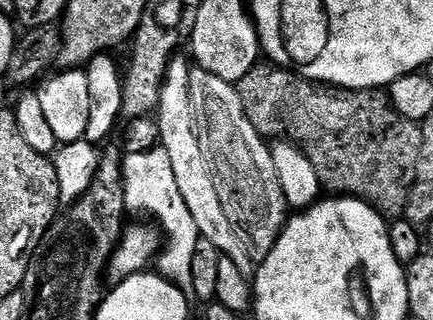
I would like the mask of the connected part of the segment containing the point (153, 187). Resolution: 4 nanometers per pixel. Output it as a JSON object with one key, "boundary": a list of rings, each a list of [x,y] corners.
{"boundary":[[[159,145],[148,153],[126,155],[122,159],[122,184],[127,208],[131,212],[143,211],[144,214],[151,215],[164,236],[160,254],[156,259],[157,274],[168,282],[175,283],[188,297],[193,296],[192,252],[196,249],[196,241],[200,236],[196,221],[192,221],[192,213],[188,213],[188,205],[184,205],[184,197],[180,197],[180,188],[176,186],[176,177],[172,173],[172,161],[168,161],[168,153]]]}

